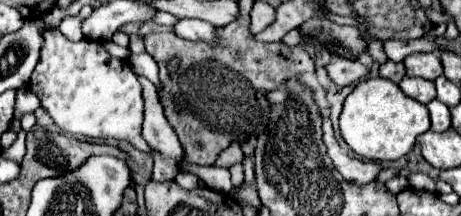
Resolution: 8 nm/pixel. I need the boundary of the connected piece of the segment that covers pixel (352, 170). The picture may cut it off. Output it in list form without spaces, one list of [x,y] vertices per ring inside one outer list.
[[[324,118],[324,122],[322,122],[322,132],[324,132],[322,140],[324,140],[326,148],[328,148],[328,156],[332,158],[336,170],[338,170],[348,182],[354,182],[354,184],[360,184],[360,186],[362,186],[362,184],[370,184],[370,182],[376,178],[376,174],[382,170],[380,164],[376,164],[376,162],[360,160],[360,158],[352,158],[352,156],[348,156],[348,154],[344,154],[344,152],[340,150],[340,146],[338,146],[336,138],[334,138],[330,118]]]

